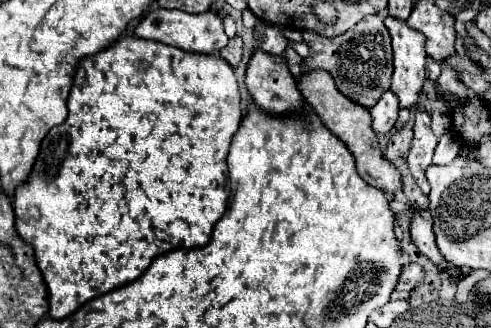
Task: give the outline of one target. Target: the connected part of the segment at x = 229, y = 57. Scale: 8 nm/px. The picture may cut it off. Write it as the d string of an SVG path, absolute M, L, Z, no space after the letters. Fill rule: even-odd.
M228 41L226 49L220 53L224 57L224 61L230 67L238 67L240 59L242 59L242 41Z

